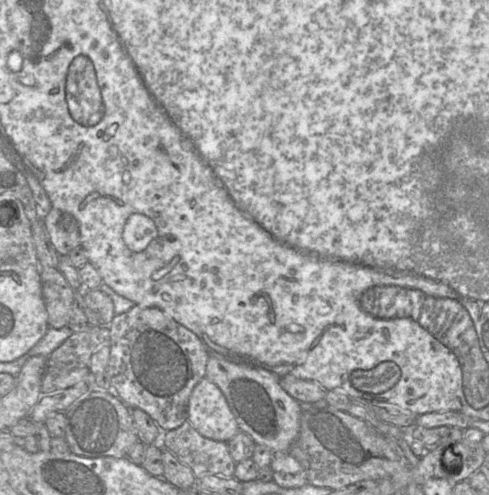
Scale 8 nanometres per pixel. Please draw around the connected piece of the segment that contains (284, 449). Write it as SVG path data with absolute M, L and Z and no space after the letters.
M211 349L208 352L206 378L222 391L240 430L273 453L288 453L300 430L300 403L283 389L271 372L232 362Z

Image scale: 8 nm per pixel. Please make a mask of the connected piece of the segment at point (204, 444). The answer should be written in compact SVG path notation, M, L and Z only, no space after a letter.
M188 419L178 428L163 431L159 443L189 466L196 477L234 477L236 462L229 453L227 443L204 437Z

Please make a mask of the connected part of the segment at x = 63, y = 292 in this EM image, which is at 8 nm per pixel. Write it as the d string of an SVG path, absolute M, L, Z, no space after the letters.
M58 268L39 269L49 326L55 329L68 326L74 289Z

